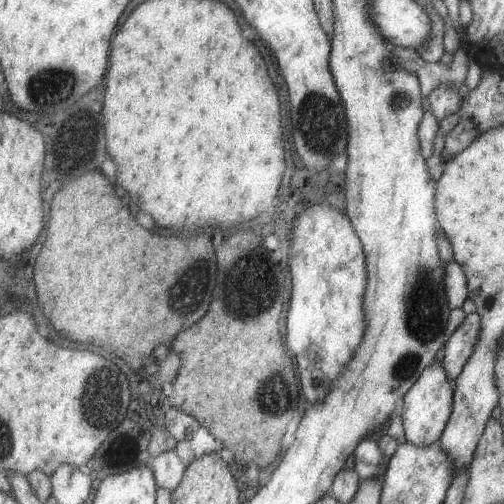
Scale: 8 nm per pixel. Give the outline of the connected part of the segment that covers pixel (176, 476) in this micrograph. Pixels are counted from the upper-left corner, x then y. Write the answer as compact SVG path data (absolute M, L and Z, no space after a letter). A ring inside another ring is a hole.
M175 449L151 458L148 466L155 478L156 486L169 491L173 491L179 485L185 471Z

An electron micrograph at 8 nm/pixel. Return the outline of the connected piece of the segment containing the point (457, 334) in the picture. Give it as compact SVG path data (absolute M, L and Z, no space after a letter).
M477 312L466 313L464 320L443 345L443 370L445 370L449 382L454 382L471 356L471 352L479 340L479 325Z

